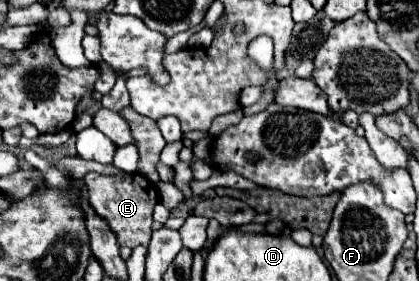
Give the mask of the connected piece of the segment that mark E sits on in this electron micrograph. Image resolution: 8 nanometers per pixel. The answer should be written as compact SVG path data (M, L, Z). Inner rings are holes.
M97 172L85 174L85 186L89 192L89 204L97 216L101 216L111 232L117 236L119 246L139 246L149 244L151 240L151 224L153 224L153 208L159 202L159 192L155 186L147 182L143 176L103 176Z

